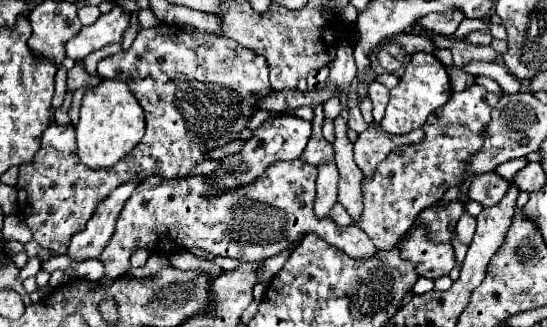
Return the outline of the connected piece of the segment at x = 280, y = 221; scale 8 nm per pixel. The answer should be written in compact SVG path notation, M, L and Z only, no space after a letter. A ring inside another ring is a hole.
M301 159L277 161L255 181L227 189L225 193L219 193L217 185L203 175L183 177L177 181L149 177L149 181L141 181L125 201L117 217L113 239L99 257L105 265L105 275L111 279L123 277L129 271L131 255L137 249L147 249L149 253L159 255L203 249L215 257L233 257L257 263L289 249L293 243L301 241L305 233L317 233L323 241L349 257L371 257L377 247L357 225L341 227L329 221L329 217L319 219L315 215L315 179L317 167ZM209 189L213 195L205 195Z

